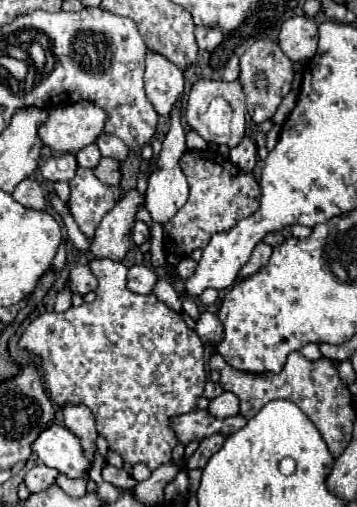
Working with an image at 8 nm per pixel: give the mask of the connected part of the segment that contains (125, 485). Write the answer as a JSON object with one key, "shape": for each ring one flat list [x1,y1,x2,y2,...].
{"shape":[[107,464,107,466,103,468,103,480,111,482,113,486,117,486,117,488,121,488,121,490,131,490,131,488,137,484,127,470,115,468,115,466,111,466,111,464]]}

